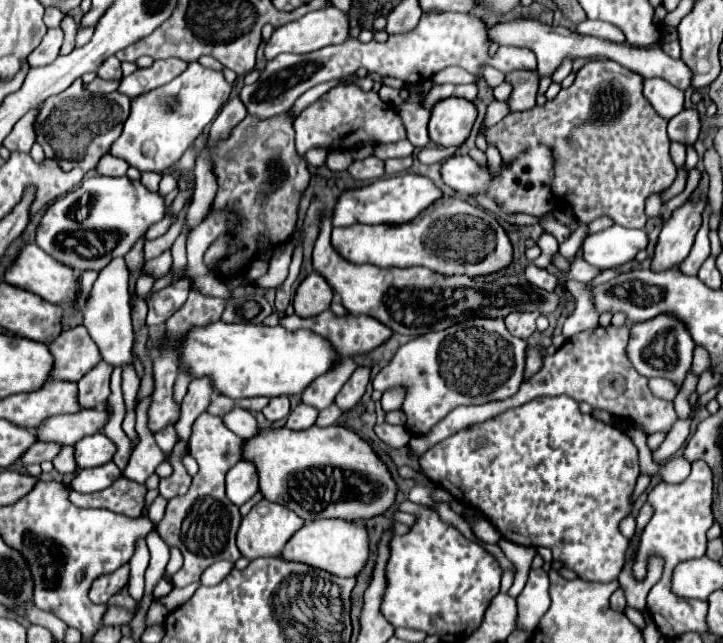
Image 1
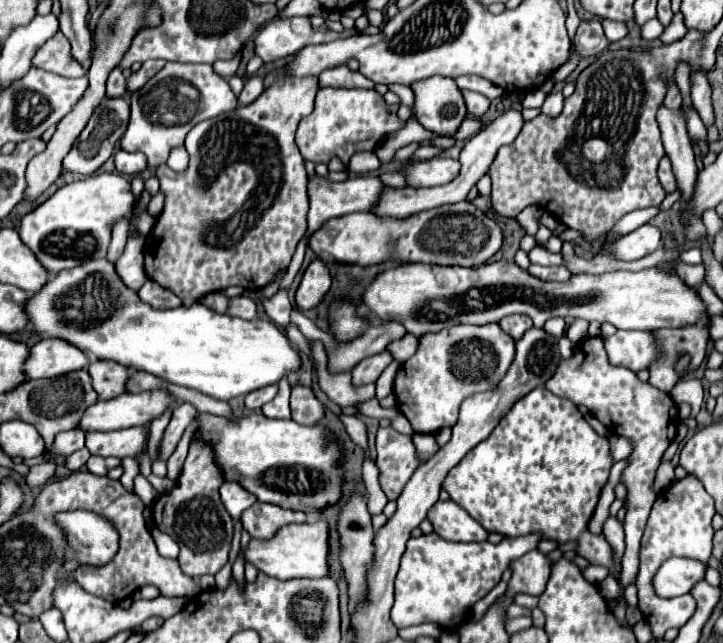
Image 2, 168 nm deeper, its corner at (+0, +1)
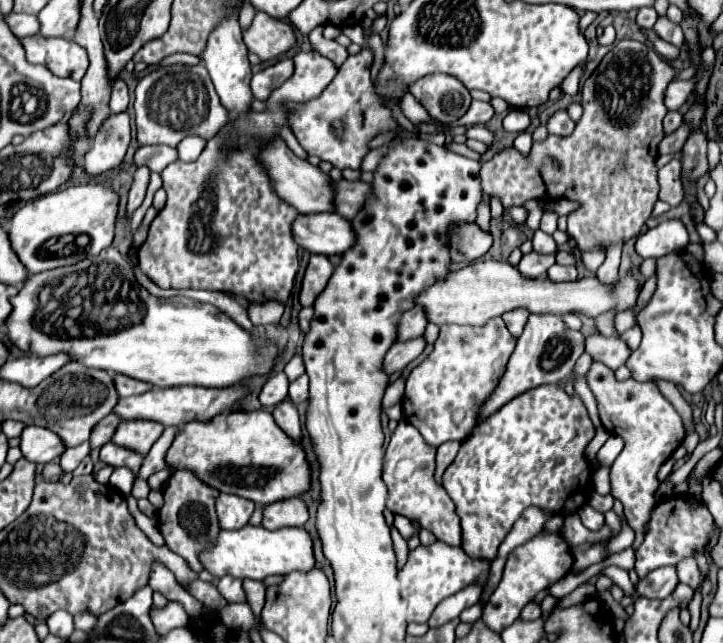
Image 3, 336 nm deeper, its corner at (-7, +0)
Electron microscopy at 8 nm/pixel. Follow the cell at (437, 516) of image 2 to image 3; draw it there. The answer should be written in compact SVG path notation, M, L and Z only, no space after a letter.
M405 420L399 422L395 432L391 434L389 446L383 456L383 482L387 484L389 490L387 508L391 512L407 516L409 520L417 520L421 528L431 530L437 536L437 540L447 542L451 546L461 546L461 524L455 512L455 504L447 496L445 488L439 486L433 478L435 454L437 450L425 444L423 436L411 424L407 424Z

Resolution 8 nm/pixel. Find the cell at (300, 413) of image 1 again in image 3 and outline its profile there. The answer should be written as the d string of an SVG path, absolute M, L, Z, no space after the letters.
M303 374L289 386L289 398L293 404L303 404L307 402L307 396L309 396L309 378L307 374Z

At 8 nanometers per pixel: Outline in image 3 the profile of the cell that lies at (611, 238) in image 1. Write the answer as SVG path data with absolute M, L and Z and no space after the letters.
M663 220L659 226L645 230L637 238L635 250L641 258L661 258L687 244L689 236L685 226L679 220Z

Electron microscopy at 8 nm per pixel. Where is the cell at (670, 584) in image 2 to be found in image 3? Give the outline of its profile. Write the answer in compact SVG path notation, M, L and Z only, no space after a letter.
M663 566L653 570L647 578L639 580L637 594L647 598L667 598L679 584L679 576L675 572L675 566Z

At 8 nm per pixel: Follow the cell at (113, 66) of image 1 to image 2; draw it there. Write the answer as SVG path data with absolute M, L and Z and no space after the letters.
M122 69L112 71L106 83L106 97L124 97L126 93L126 79L122 75Z

